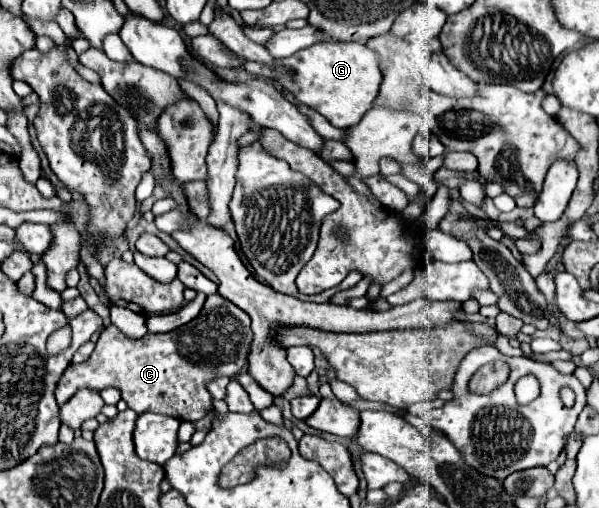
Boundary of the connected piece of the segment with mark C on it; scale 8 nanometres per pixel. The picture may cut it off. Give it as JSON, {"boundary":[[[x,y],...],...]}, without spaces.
{"boundary":[[[215,293],[207,297],[205,307],[193,321],[171,333],[147,333],[141,339],[131,339],[115,325],[109,325],[99,335],[93,355],[85,363],[65,369],[55,399],[63,405],[81,387],[91,391],[115,387],[121,391],[121,399],[139,415],[151,411],[181,421],[199,421],[213,409],[207,383],[217,377],[237,377],[247,367],[251,343],[253,331],[247,313]]]}

